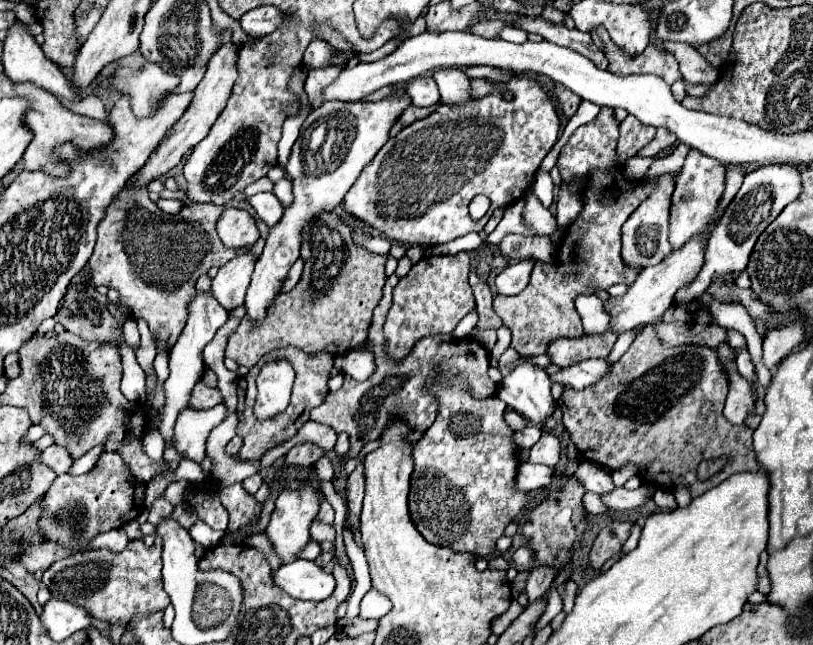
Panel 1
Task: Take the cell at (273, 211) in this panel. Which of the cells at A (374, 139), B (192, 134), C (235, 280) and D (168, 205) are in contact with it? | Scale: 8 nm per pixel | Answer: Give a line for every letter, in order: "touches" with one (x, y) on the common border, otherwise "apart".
A: touches (280, 219)
B: apart
C: apart
D: apart

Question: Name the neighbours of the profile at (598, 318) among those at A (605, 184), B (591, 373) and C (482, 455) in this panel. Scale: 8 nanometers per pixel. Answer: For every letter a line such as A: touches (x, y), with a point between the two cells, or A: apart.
A: touches (577, 310)
B: apart
C: apart

